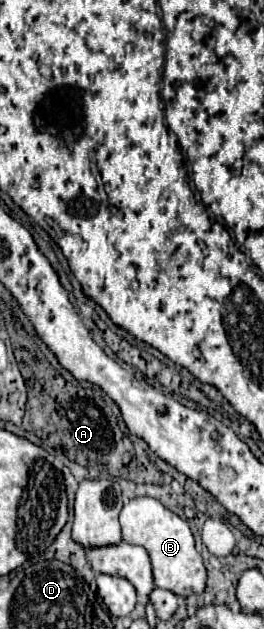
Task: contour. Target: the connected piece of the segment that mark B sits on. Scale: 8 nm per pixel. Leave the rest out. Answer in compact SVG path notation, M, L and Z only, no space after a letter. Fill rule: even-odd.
M141 496L125 502L119 514L123 540L129 544L139 544L147 550L153 566L153 580L157 588L175 592L177 596L191 596L205 586L205 566L201 554L195 550L193 534L189 524L167 510L159 500L151 496Z

